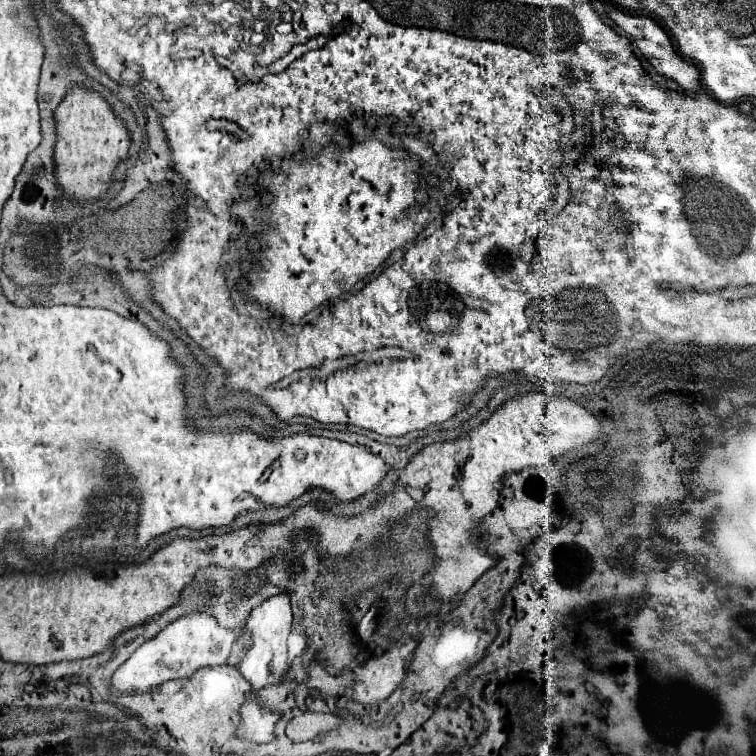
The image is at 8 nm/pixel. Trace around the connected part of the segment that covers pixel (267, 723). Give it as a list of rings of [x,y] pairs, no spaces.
[[[247,701],[241,711],[243,723],[237,727],[237,735],[253,741],[253,743],[267,743],[273,739],[273,725],[279,719],[275,713],[259,709],[255,701]]]

